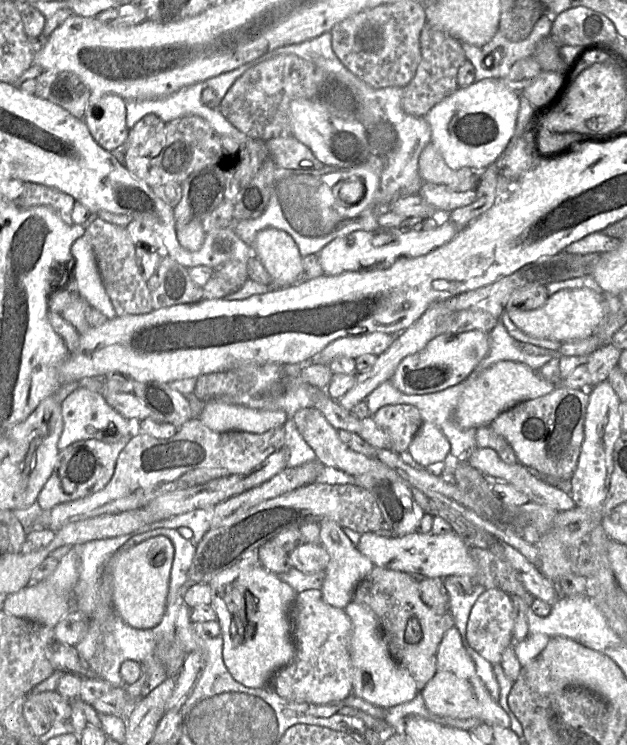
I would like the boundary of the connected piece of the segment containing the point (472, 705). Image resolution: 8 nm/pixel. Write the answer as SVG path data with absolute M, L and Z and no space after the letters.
M455 627L449 629L443 636L437 652L436 674L421 694L426 708L437 718L475 718L490 726L510 729L508 713L491 697L487 687L477 675L474 661L467 653L461 634Z

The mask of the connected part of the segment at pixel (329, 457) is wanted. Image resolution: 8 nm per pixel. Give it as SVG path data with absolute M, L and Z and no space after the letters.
M313 408L299 409L295 413L294 419L299 432L315 451L317 460L325 465L322 473L313 483L339 484L353 482L355 476L373 468L374 463L378 461L377 458L367 457L349 449L341 441L337 430L318 410Z

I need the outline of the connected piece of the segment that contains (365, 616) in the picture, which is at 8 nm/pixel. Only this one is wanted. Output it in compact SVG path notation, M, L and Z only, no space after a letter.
M350 602L345 612L352 623L350 654L353 668L352 695L383 708L413 700L419 693L410 673L389 653L377 615L366 605Z

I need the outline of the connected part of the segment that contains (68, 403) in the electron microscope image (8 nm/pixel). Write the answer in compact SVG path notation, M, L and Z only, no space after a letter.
M78 387L72 391L62 401L61 410L63 430L58 441L60 451L77 441L94 439L104 443L115 443L129 433L132 433L132 437L136 435L132 421L114 410L101 394L88 388Z

